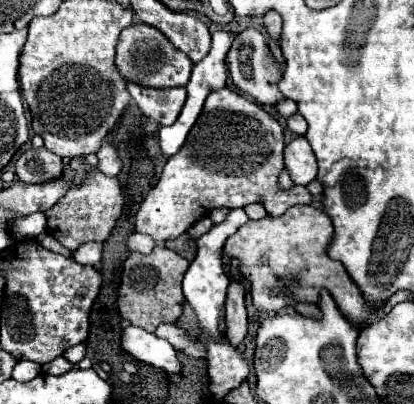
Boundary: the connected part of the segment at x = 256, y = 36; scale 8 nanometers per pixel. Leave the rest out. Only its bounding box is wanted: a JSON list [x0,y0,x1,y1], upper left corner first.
[227,27,283,105]

